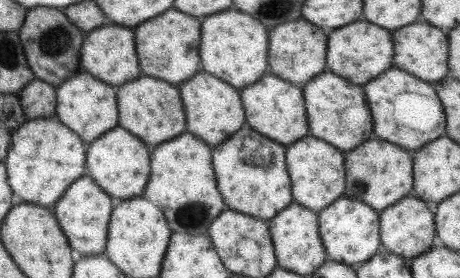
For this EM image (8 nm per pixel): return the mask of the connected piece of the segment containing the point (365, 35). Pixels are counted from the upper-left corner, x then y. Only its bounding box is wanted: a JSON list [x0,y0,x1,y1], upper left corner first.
[326,22,393,86]

